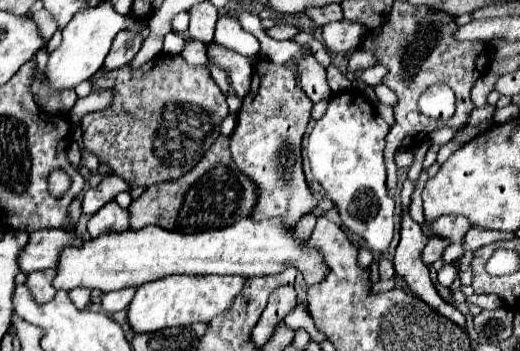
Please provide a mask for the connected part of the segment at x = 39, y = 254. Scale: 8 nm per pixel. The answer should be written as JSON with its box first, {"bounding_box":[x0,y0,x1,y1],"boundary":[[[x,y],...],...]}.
{"bounding_box":[20,228,84,274],"boundary":[[[62,228],[36,230],[34,234],[30,234],[30,242],[26,244],[26,250],[22,250],[20,270],[30,274],[34,270],[56,268],[64,248],[68,246],[80,248],[82,244],[84,238],[70,230],[62,230]]]}

